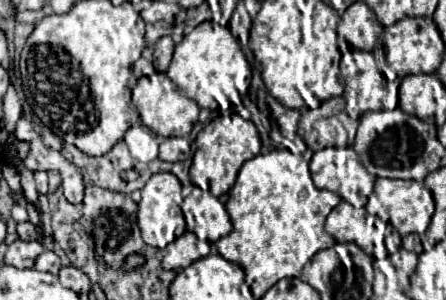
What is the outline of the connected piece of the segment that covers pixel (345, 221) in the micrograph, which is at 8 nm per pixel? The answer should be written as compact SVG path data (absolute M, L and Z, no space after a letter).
M340 202L326 218L326 230L334 236L336 242L354 242L366 254L372 254L374 244L366 234L364 220L366 220L364 208L354 208L348 202Z

